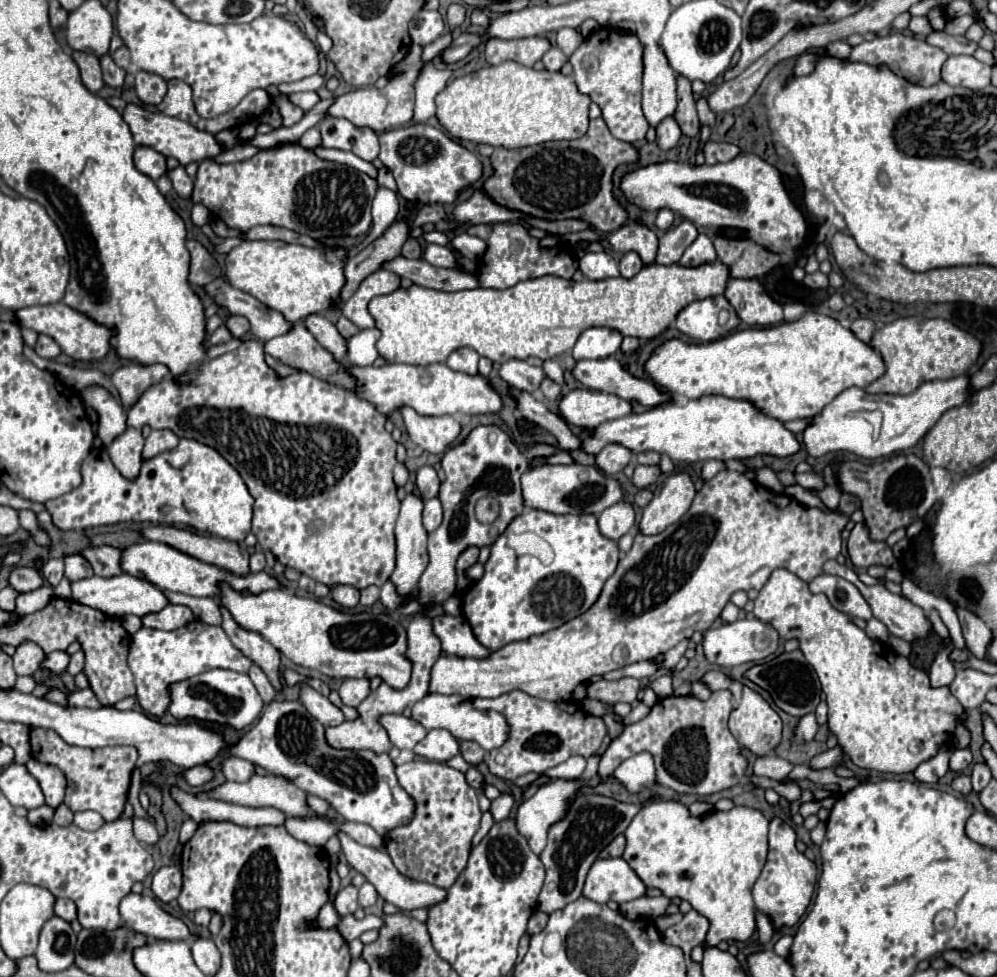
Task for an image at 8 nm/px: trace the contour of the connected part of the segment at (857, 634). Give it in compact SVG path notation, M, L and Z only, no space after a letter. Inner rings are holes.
M775 569L771 573L755 599L753 615L775 627L783 641L799 641L799 651L805 655L809 665L813 665L827 697L829 733L837 737L837 745L845 749L845 757L849 757L857 767L895 775L913 773L921 761L929 761L929 757L937 753L937 745L947 743L955 733L965 709L959 699L953 697L949 687L931 687L927 671L913 667L907 657L893 653L885 643L867 637L867 633L859 629L847 613L833 609L823 593L811 593L809 585L791 571Z

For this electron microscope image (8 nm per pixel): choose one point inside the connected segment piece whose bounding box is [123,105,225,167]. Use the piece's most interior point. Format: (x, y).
(174, 138)

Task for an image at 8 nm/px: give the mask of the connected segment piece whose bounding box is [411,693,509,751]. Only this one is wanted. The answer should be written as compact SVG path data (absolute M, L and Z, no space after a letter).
M427 693L419 703L413 705L413 715L417 723L421 723L425 729L447 729L451 731L459 741L469 739L477 741L485 751L501 747L509 737L509 725L505 717L497 711L477 711L471 705L471 699L461 695L439 695L439 693Z

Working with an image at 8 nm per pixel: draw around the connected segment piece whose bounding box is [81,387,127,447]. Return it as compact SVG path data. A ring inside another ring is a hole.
M87 387L81 391L81 397L85 405L93 407L99 413L97 435L101 443L109 447L127 429L127 413L123 405L101 387Z

